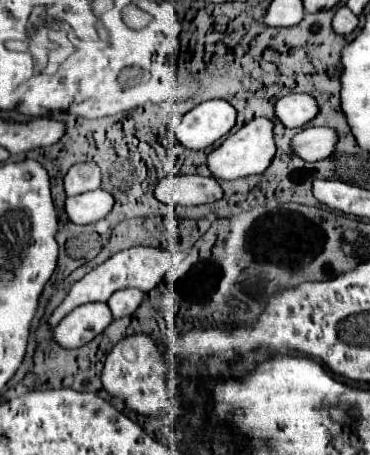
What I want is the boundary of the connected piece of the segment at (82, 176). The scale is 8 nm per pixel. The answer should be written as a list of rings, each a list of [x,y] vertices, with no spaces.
[[[77,163],[63,177],[63,187],[67,195],[81,195],[83,191],[93,191],[101,183],[101,171],[95,163]]]

